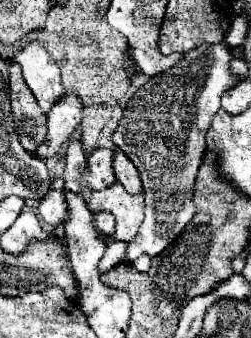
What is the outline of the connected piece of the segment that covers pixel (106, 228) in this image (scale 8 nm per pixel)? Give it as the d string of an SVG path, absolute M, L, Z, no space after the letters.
M98 214L98 216L94 216L94 224L106 238L114 240L114 218L112 218L112 214Z

